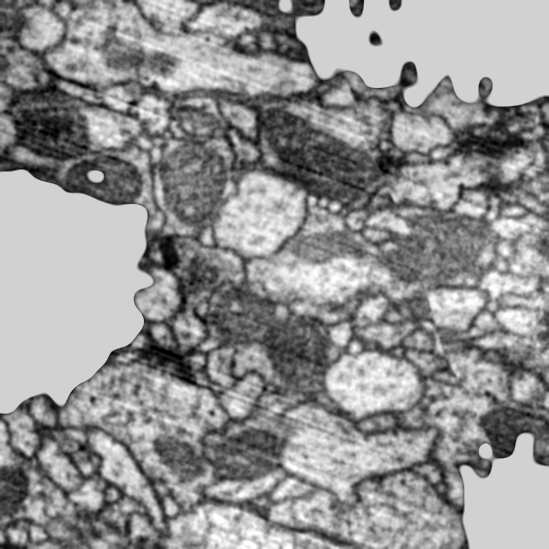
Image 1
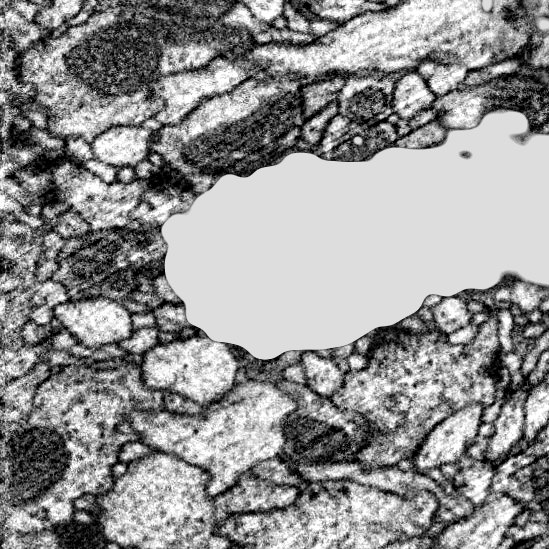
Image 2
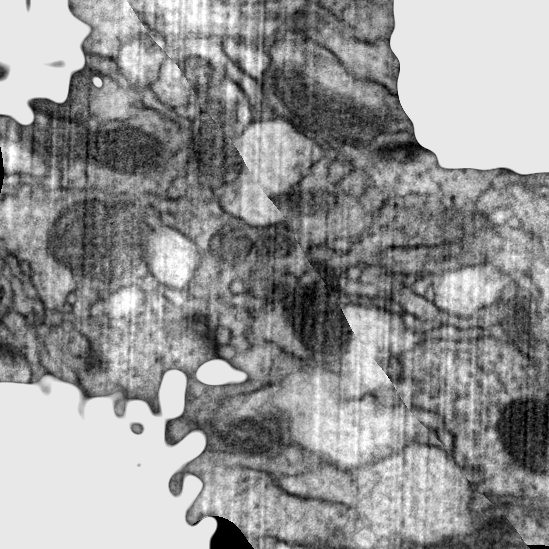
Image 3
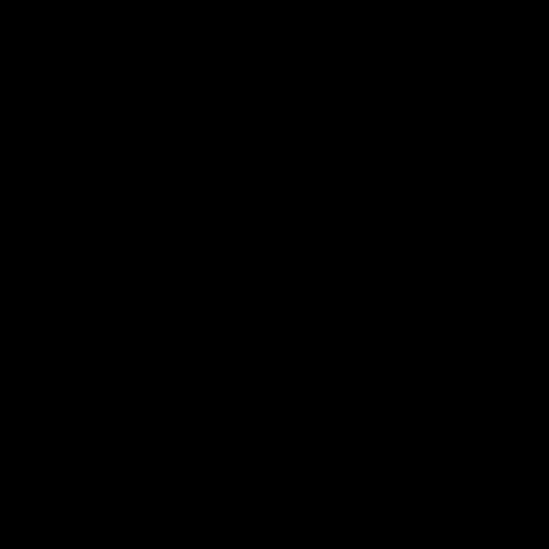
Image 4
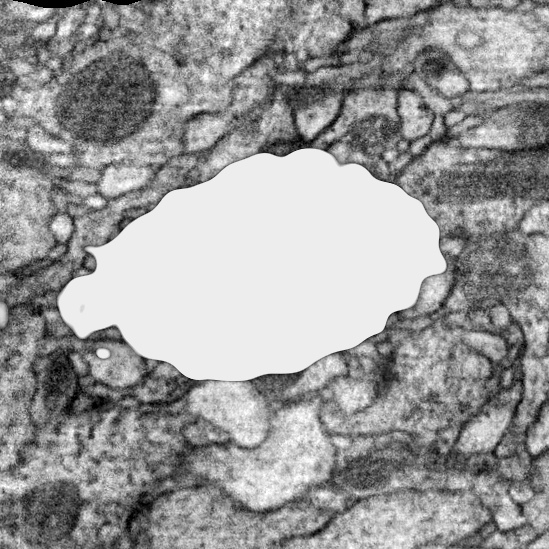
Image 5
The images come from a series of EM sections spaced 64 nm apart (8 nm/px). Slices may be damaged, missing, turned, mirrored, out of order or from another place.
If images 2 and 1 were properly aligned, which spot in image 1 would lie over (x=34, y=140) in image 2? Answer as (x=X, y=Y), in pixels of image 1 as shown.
(x=506, y=123)

